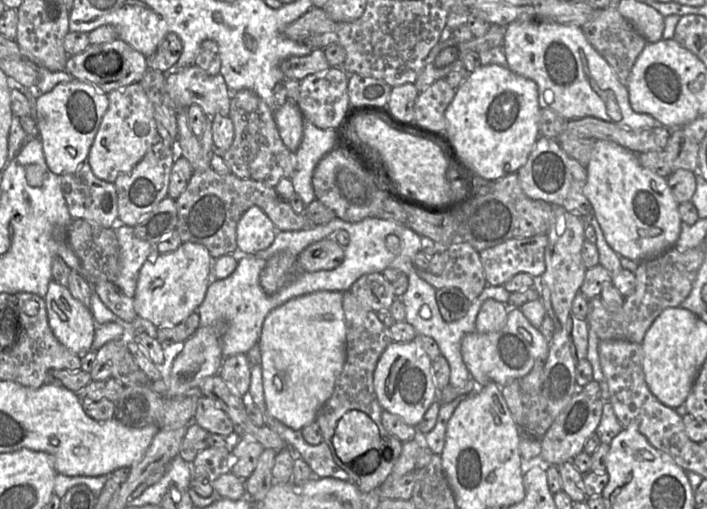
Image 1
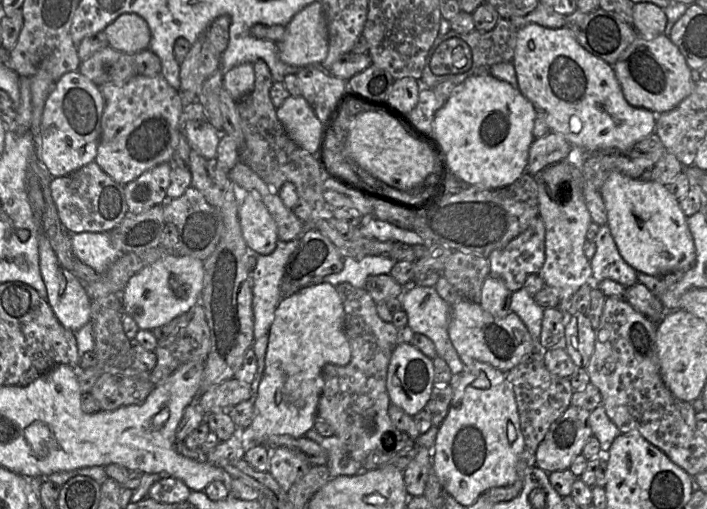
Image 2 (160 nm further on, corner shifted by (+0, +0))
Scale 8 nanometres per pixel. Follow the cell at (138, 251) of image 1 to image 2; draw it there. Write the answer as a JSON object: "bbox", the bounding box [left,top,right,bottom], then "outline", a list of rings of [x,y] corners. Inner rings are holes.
{"bbox":[70,232,124,274],"outline":[[[109,232],[71,234],[70,241],[74,256],[97,274],[104,273],[124,254],[112,246]]]}

